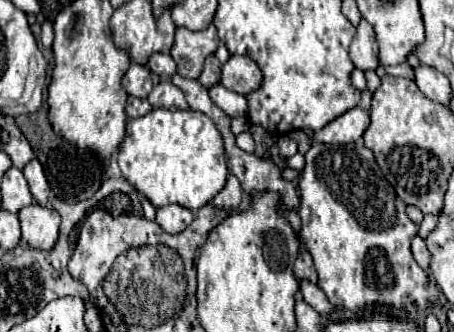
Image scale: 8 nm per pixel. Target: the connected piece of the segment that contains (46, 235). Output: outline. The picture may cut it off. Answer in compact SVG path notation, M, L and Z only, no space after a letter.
M32 203L20 209L20 225L24 241L34 249L52 249L58 241L60 215L52 207Z

